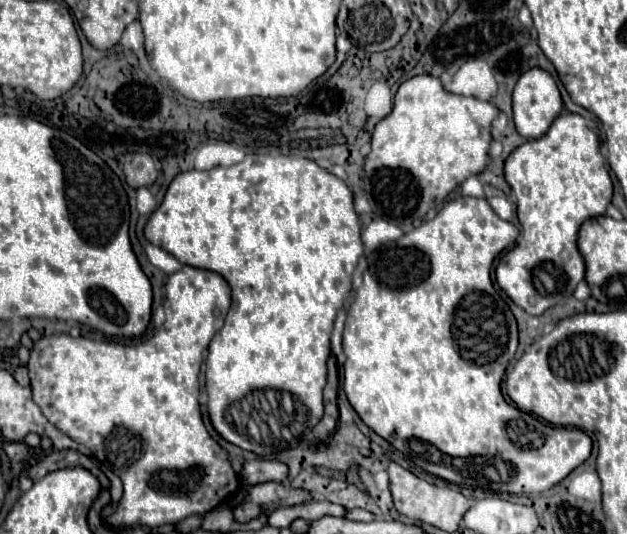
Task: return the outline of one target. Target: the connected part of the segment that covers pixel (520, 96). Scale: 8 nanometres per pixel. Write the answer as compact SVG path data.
M538 67L522 73L522 77L516 81L516 87L512 91L512 109L514 109L516 131L522 137L526 137L526 139L542 137L548 131L550 123L562 111L562 97L560 97L560 91L558 91L552 75L546 73L544 69L538 69Z

